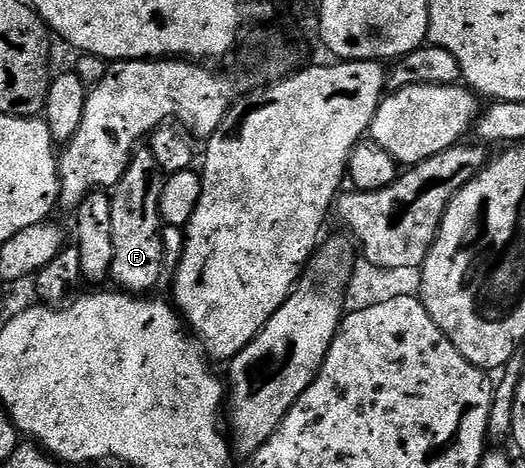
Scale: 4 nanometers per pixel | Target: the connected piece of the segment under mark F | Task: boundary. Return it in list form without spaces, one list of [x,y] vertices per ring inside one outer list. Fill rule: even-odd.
[[[140,149],[133,154],[126,173],[111,188],[114,261],[110,279],[125,293],[143,296],[155,292],[152,290],[160,283],[164,271],[164,239],[159,235],[162,231],[160,198],[165,178],[151,150]]]

